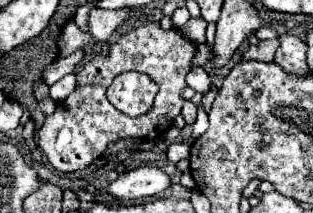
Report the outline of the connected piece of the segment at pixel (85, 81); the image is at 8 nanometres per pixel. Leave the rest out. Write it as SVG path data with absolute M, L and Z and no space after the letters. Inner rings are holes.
M147 23L119 37L119 41L111 45L111 53L107 57L95 55L77 73L77 91L71 93L65 101L57 103L55 113L49 115L45 119L45 125L39 129L39 147L47 153L49 163L61 173L79 171L99 159L106 150L107 143L111 141L131 137L155 141L163 137L163 133L173 125L173 119L181 113L181 107L185 103L181 99L181 91L187 87L185 75L191 69L193 53L195 45L185 41L177 33L177 29L163 31L159 23ZM125 71L147 73L157 83L159 91L149 113L139 117L127 117L105 99L105 91L115 75L121 75Z

